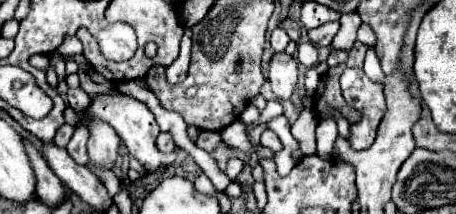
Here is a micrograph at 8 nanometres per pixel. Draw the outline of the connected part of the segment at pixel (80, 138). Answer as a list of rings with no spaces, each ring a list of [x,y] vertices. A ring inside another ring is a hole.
[[[78,126],[74,136],[72,136],[72,140],[66,146],[68,154],[72,156],[72,160],[76,160],[76,164],[80,164],[80,166],[86,164],[86,142],[88,142],[88,136],[90,136],[88,128]]]

